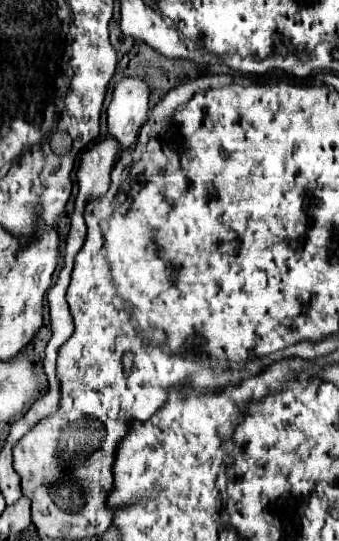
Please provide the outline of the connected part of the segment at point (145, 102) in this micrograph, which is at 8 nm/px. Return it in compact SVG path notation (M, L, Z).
M125 77L113 87L113 99L109 103L109 133L121 139L123 149L129 149L137 141L137 133L147 119L147 109L149 109L149 85L141 77Z

